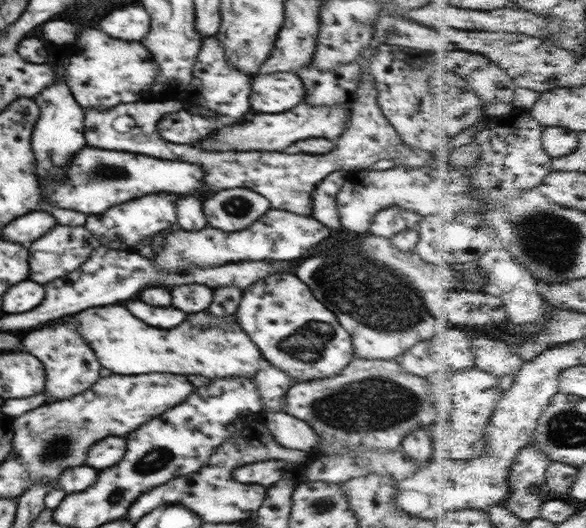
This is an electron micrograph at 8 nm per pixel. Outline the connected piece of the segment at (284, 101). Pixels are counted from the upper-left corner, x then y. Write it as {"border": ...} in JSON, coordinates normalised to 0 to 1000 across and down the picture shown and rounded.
{"border":[[[457,138],[430,150],[427,199],[437,214],[481,214],[519,191],[515,152],[498,138]]]}

